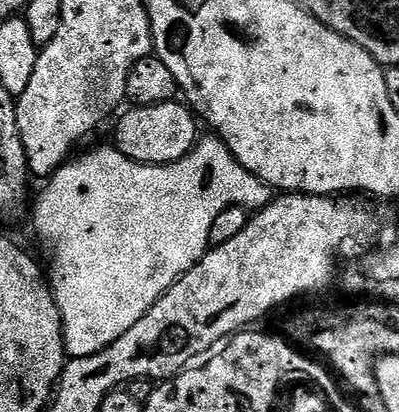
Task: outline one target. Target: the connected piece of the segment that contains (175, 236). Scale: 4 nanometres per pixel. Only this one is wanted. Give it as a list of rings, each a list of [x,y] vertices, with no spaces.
[[[200,138],[188,155],[172,163],[138,163],[125,157],[113,145],[99,147],[96,151],[81,156],[80,159],[78,157],[72,158],[46,180],[47,188],[40,193],[39,200],[35,203],[35,231],[39,234],[40,241],[47,246],[48,253],[51,254],[49,282],[55,293],[55,304],[61,313],[61,321],[63,322],[63,350],[70,358],[80,359],[81,357],[89,357],[93,353],[101,353],[101,349],[113,345],[113,341],[117,341],[117,337],[121,337],[121,333],[129,333],[129,329],[133,329],[133,325],[137,325],[137,321],[141,321],[141,317],[145,317],[148,309],[181,276],[189,269],[193,269],[193,265],[200,263],[203,256],[207,254],[211,247],[209,229],[213,229],[214,219],[221,213],[225,213],[225,209],[246,207],[248,212],[254,213],[260,207],[267,206],[269,202],[267,184],[259,182],[259,178],[253,175],[249,169],[242,167],[237,161],[237,157],[233,157],[231,150],[224,145],[222,139],[210,138]]]

